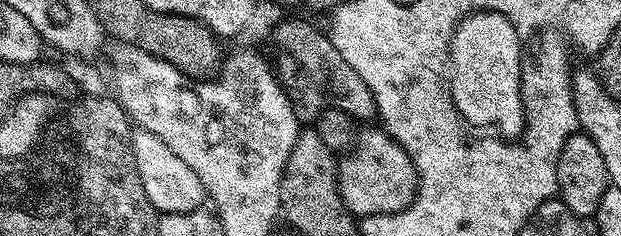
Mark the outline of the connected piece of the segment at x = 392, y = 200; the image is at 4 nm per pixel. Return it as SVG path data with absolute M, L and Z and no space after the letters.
M376 125L359 132L356 142L339 160L336 180L346 209L354 217L385 215L406 209L415 199L416 170L402 145L398 145L387 131Z

